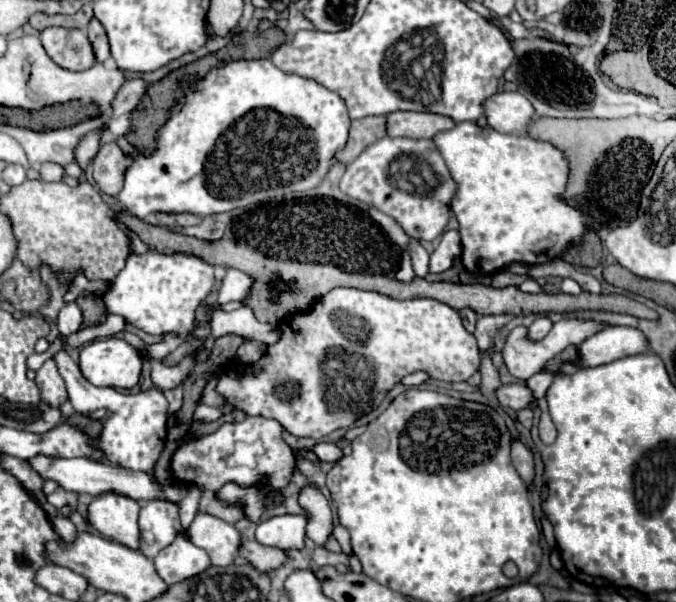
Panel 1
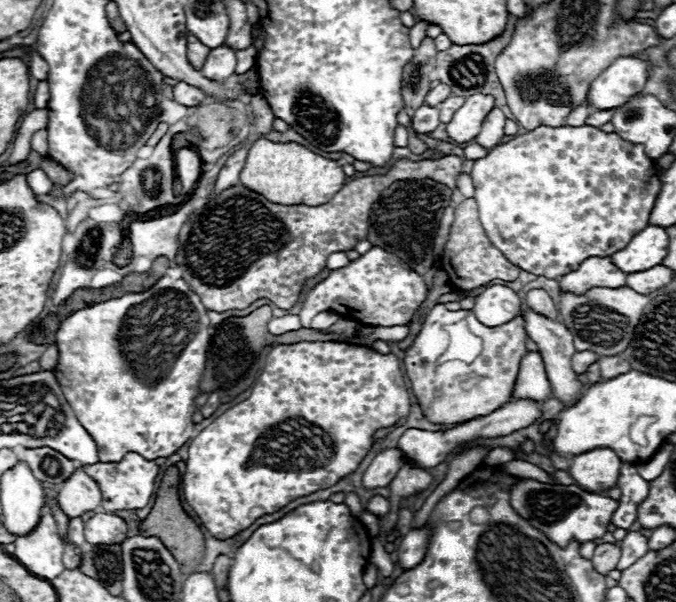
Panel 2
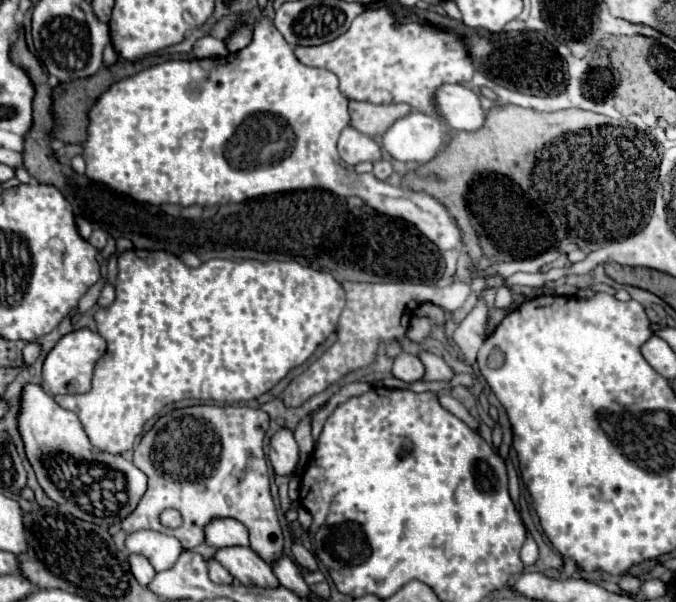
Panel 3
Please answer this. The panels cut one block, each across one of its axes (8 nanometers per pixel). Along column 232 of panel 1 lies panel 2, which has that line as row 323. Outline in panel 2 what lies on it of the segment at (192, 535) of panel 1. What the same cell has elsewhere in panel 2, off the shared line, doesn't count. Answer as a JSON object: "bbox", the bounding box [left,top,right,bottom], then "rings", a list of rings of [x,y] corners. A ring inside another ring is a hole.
{"bbox":[524,310,582,408],"rings":[[[526,310],[524,320],[526,320],[526,334],[536,342],[538,352],[540,352],[540,356],[544,360],[546,376],[548,376],[550,386],[552,386],[552,396],[558,398],[564,404],[564,408],[572,406],[582,396],[582,382],[578,380],[578,374],[572,370],[572,356],[576,352],[574,350],[574,336],[572,336],[572,332],[564,324],[548,320],[544,316],[538,316],[532,310]]]}

